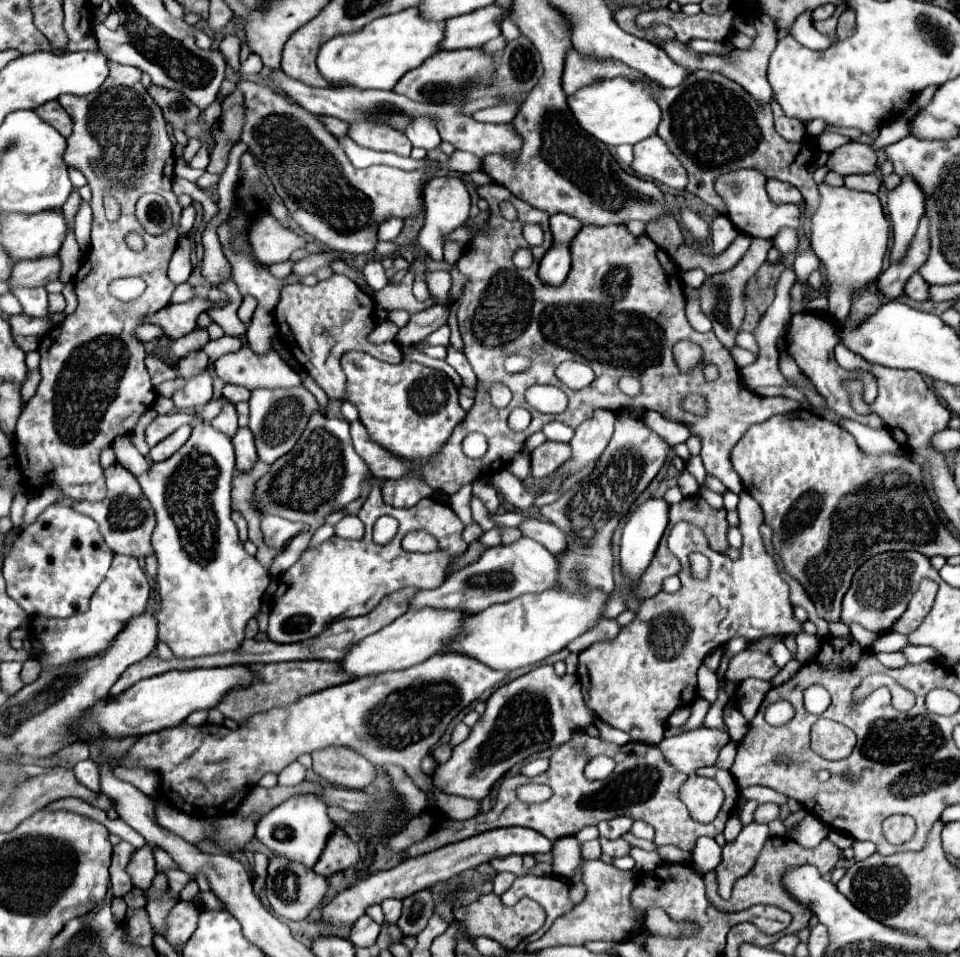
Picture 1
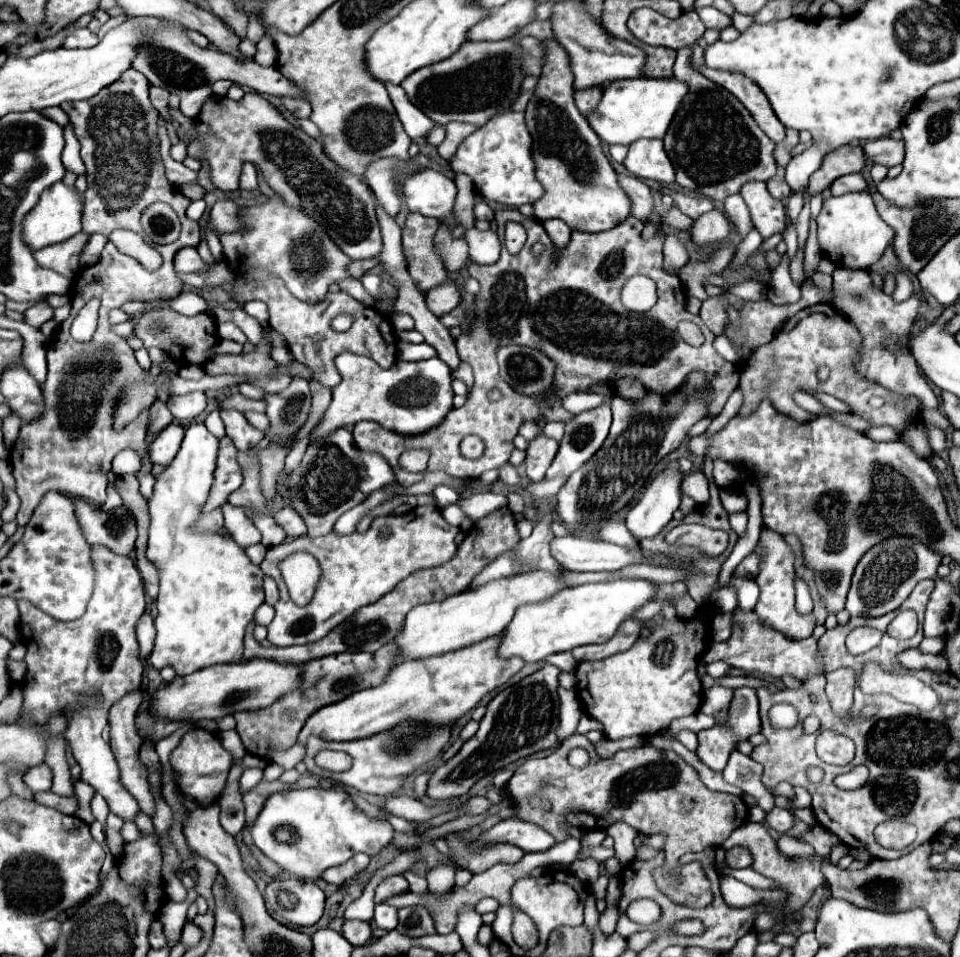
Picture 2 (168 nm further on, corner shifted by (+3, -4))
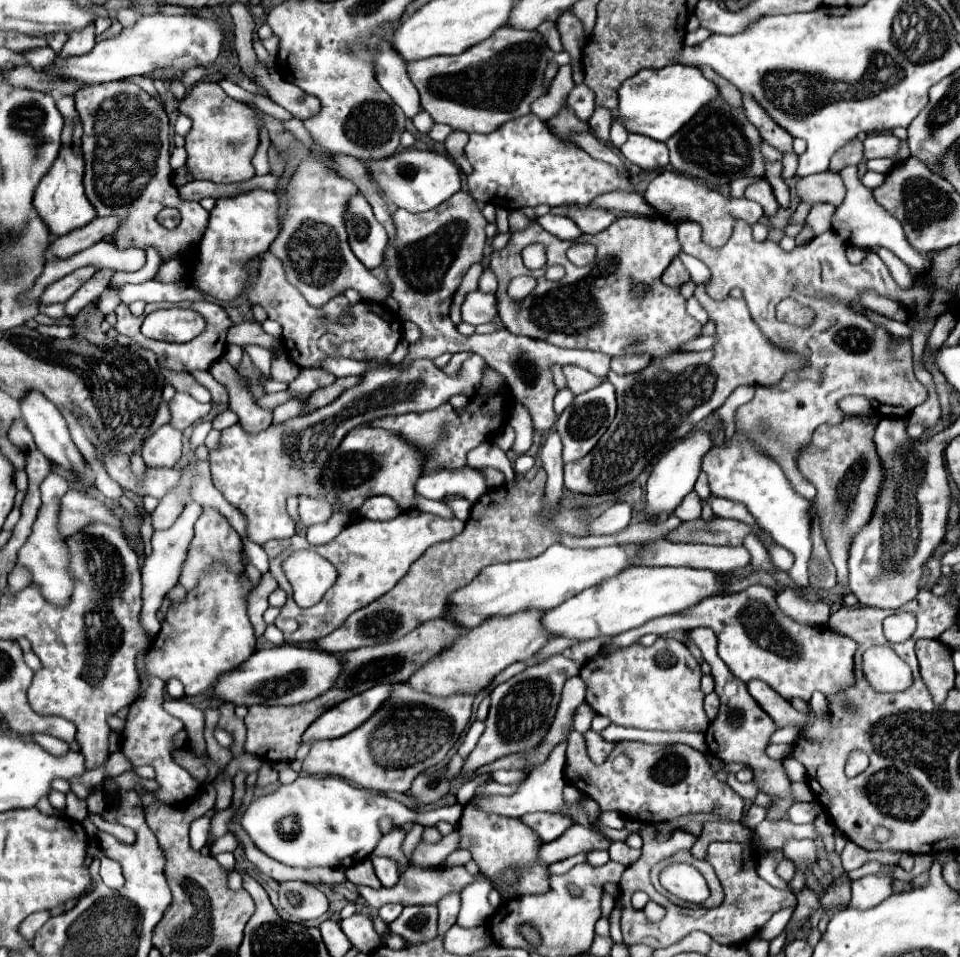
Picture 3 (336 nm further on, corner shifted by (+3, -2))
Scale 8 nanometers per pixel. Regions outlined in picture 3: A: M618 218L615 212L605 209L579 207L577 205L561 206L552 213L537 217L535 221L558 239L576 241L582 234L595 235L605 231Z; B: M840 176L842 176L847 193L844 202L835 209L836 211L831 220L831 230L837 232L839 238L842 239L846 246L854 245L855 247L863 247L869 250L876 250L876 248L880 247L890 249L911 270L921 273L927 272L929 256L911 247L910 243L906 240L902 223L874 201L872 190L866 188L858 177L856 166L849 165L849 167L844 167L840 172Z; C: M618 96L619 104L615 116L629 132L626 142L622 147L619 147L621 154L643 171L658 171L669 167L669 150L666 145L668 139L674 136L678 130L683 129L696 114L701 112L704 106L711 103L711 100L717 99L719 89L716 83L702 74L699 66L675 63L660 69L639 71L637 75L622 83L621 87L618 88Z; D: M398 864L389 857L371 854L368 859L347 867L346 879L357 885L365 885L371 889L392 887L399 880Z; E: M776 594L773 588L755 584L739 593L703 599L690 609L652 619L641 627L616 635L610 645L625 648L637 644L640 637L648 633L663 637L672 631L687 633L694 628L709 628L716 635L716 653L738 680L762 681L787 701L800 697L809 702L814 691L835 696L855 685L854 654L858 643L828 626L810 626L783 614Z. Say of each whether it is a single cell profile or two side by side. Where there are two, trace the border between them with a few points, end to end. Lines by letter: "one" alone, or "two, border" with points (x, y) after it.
A: two, border (552, 213), (566, 215), (582, 233)
B: one
C: two, border (629, 133), (638, 132), (665, 142)
D: two, border (368, 858), (375, 876), (383, 886)
E: one

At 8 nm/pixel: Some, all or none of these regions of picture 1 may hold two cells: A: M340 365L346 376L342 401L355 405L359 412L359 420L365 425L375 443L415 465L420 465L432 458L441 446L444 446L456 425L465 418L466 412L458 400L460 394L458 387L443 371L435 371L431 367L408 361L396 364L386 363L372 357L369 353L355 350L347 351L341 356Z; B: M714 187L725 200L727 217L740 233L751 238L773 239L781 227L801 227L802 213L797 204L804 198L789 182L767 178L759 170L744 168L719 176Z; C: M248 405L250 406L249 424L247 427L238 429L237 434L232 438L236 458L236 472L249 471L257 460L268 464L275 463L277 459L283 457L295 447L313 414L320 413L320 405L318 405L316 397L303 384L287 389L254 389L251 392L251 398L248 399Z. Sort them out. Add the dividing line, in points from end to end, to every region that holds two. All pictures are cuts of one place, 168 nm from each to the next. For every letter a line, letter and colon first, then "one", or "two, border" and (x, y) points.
A: one
B: two, border (768, 178), (765, 189), (767, 195), (773, 201), (796, 204)
C: two, border (248, 425), (253, 435), (258, 459)

